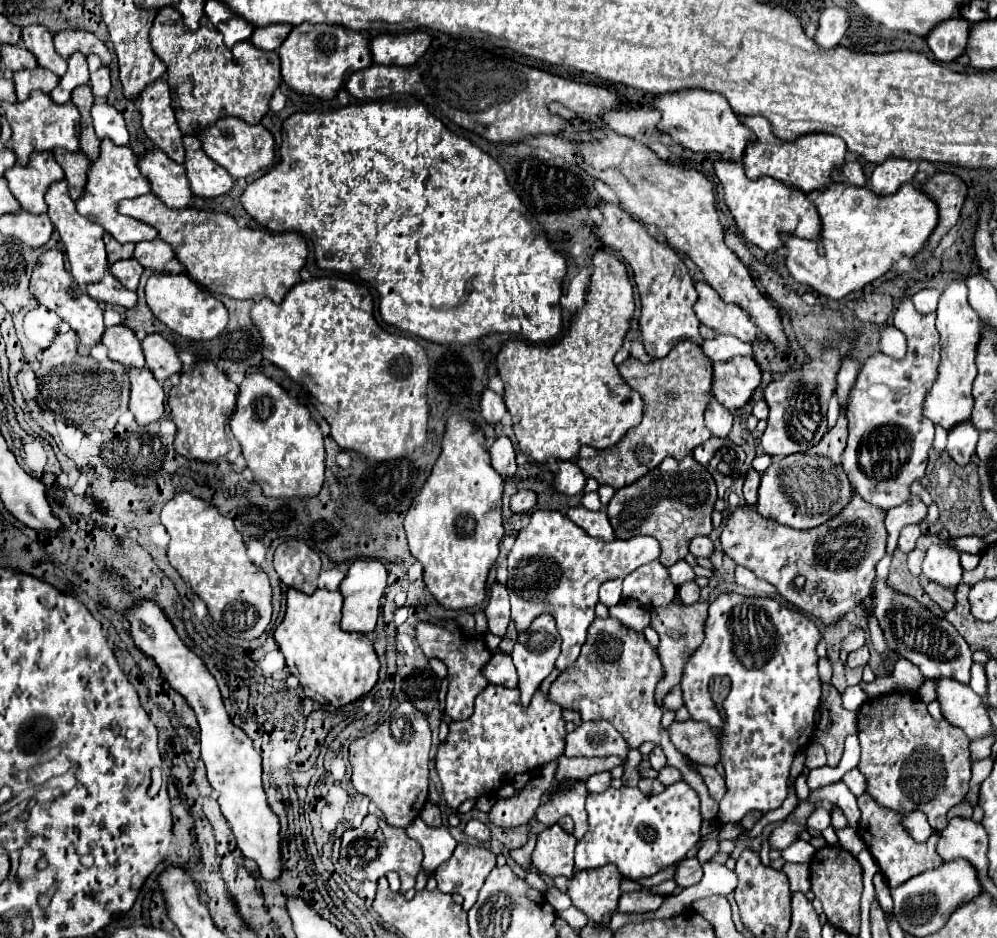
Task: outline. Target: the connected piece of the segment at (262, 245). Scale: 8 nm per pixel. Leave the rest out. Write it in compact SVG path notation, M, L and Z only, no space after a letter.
M152 193L120 201L118 211L156 227L158 237L174 249L176 259L184 265L192 281L208 291L234 299L270 297L274 303L280 303L292 285L300 281L300 269L308 255L308 245L302 235L238 227L230 215L216 211L200 211L194 207L168 209Z

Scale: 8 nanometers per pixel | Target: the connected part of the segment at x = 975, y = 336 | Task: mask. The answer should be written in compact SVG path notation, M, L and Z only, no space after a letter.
M950 281L938 301L936 329L940 333L940 371L936 383L930 387L924 401L924 415L936 425L950 431L952 427L964 423L972 415L972 383L976 379L976 347L980 341L980 319L972 311L968 299L968 287L964 281Z

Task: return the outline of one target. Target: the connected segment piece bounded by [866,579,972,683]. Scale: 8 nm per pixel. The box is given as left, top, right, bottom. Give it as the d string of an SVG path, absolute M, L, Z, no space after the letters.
M880 579L874 585L872 607L868 607L866 613L872 613L878 619L888 649L894 651L898 657L912 661L926 679L952 677L960 683L968 683L972 667L972 651L964 641L964 637L960 637L958 631L952 627L952 623L936 617L914 597L894 591L886 579Z

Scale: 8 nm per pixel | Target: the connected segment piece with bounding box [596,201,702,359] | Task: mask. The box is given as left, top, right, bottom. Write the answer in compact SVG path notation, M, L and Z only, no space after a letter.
M600 201L598 209L602 211L602 223L596 227L598 239L604 245L610 245L610 249L628 261L634 271L634 281L640 293L640 339L646 347L646 353L654 359L666 357L668 351L684 339L702 345L702 337L698 333L700 321L692 309L698 293L682 257L672 247L658 243L638 219L622 211L618 205Z

